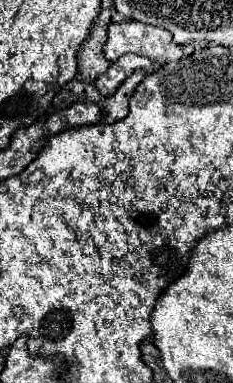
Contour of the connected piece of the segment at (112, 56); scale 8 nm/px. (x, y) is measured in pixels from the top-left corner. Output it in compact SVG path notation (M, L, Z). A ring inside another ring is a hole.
M131 20L121 24L109 24L107 34L109 38L105 44L105 58L109 62L117 62L117 58L129 52L147 56L159 66L181 60L185 56L183 46L177 46L167 30L143 22Z

